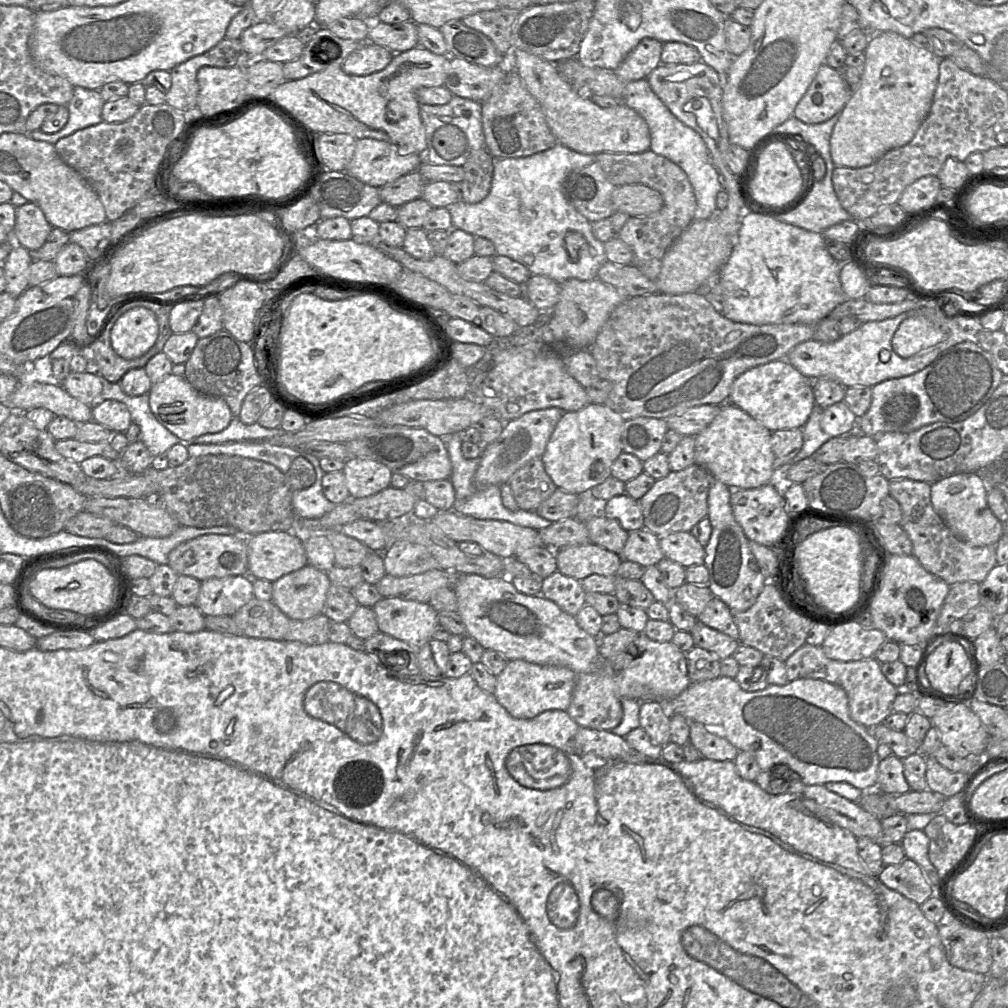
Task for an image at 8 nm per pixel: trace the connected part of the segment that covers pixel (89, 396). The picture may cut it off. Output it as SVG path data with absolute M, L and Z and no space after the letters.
M71 371L60 385L71 396L93 406L101 398L103 378L88 372L76 373Z

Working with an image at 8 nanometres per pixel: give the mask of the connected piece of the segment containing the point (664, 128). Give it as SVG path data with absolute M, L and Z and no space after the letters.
M648 79L627 82L622 102L639 113L647 122L651 136L649 150L668 158L687 174L696 197L694 220L709 218L717 209L716 198L718 193L723 190L723 185L703 138L669 110L653 92Z

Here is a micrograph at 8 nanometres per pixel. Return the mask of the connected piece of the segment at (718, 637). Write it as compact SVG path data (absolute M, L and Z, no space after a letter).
M697 621L690 633L694 639L695 646L711 652L719 659L732 656L740 645L739 640L735 640L699 621Z

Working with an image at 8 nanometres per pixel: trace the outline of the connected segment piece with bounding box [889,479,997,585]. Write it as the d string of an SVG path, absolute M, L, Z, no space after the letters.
M911 479L890 480L889 495L901 506L900 526L912 542L912 555L930 573L940 577L949 585L965 581L981 583L989 571L997 565L995 545L971 546L949 529L932 506L931 484Z

